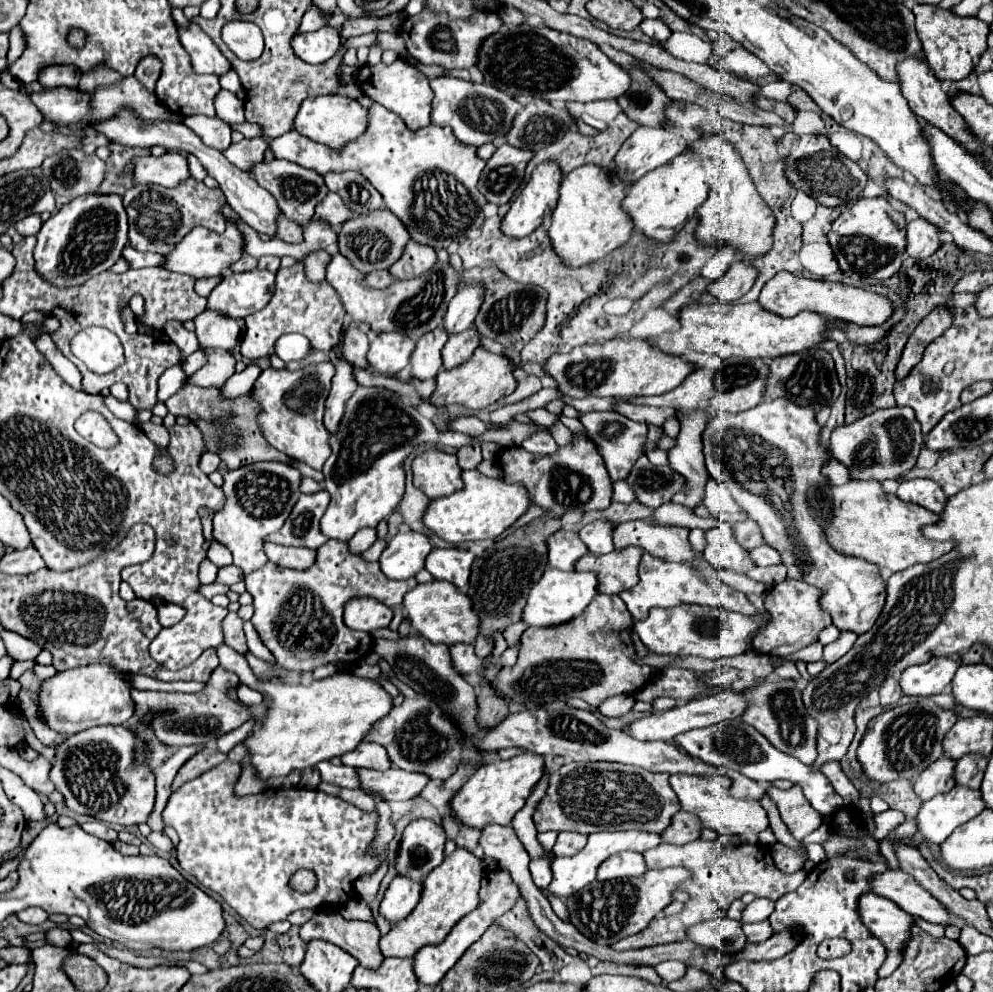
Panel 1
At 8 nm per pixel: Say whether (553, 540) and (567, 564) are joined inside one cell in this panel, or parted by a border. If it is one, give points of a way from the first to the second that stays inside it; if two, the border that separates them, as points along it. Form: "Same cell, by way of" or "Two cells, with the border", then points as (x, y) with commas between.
Same cell, by way of (566, 563)

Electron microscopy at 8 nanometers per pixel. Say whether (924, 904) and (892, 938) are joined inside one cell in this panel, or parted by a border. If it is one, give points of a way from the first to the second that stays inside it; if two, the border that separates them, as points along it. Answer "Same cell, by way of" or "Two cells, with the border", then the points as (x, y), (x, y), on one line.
Two cells, with the border (870, 892), (880, 895), (880, 897), (886, 897), (886, 899), (896, 903), (900, 909), (913, 916)

